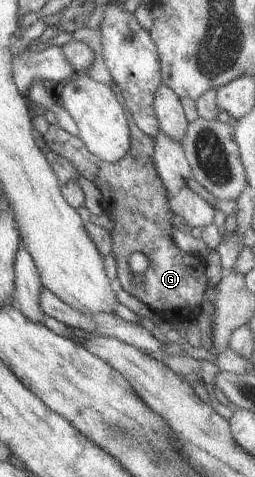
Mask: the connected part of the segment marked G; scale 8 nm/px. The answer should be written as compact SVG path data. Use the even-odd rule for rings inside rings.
M111 82L111 92L123 109L123 114L129 123L130 146L123 157L114 162L102 162L87 151L83 142L76 136L65 132L56 123L50 123L42 137L44 144L53 153L59 154L76 169L78 175L91 181L91 185L99 185L103 189L103 209L109 207L114 225L110 229L112 241L112 257L116 261L116 287L127 291L146 305L157 315L172 311L179 319L189 320L191 313L199 311L203 294L207 289L207 278L204 272L204 258L183 252L175 246L171 237L174 228L174 216L168 208L166 189L157 177L153 162L152 151L154 140L147 134L141 133L133 123L119 87ZM139 251L148 258L145 271L137 276L137 284L131 284L131 276L127 260L131 253Z

